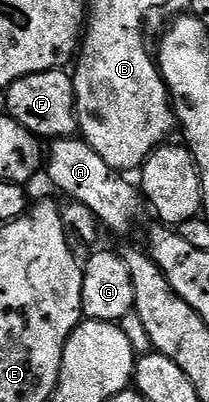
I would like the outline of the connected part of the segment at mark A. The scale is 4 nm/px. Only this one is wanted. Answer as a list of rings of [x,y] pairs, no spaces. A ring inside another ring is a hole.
[[[83,137],[57,138],[46,150],[46,174],[48,178],[61,190],[65,199],[86,204],[90,212],[99,220],[101,227],[124,234],[136,222],[142,206],[142,194],[135,185],[127,182],[125,175],[110,168],[94,148],[84,141]]]

